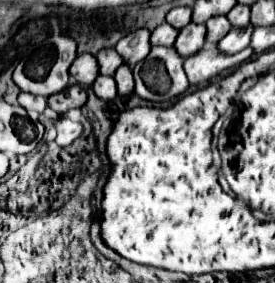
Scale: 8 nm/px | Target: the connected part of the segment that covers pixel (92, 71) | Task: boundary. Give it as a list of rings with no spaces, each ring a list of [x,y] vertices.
[[[78,54],[78,58],[70,66],[70,76],[80,86],[90,86],[98,76],[98,62],[92,54]]]

